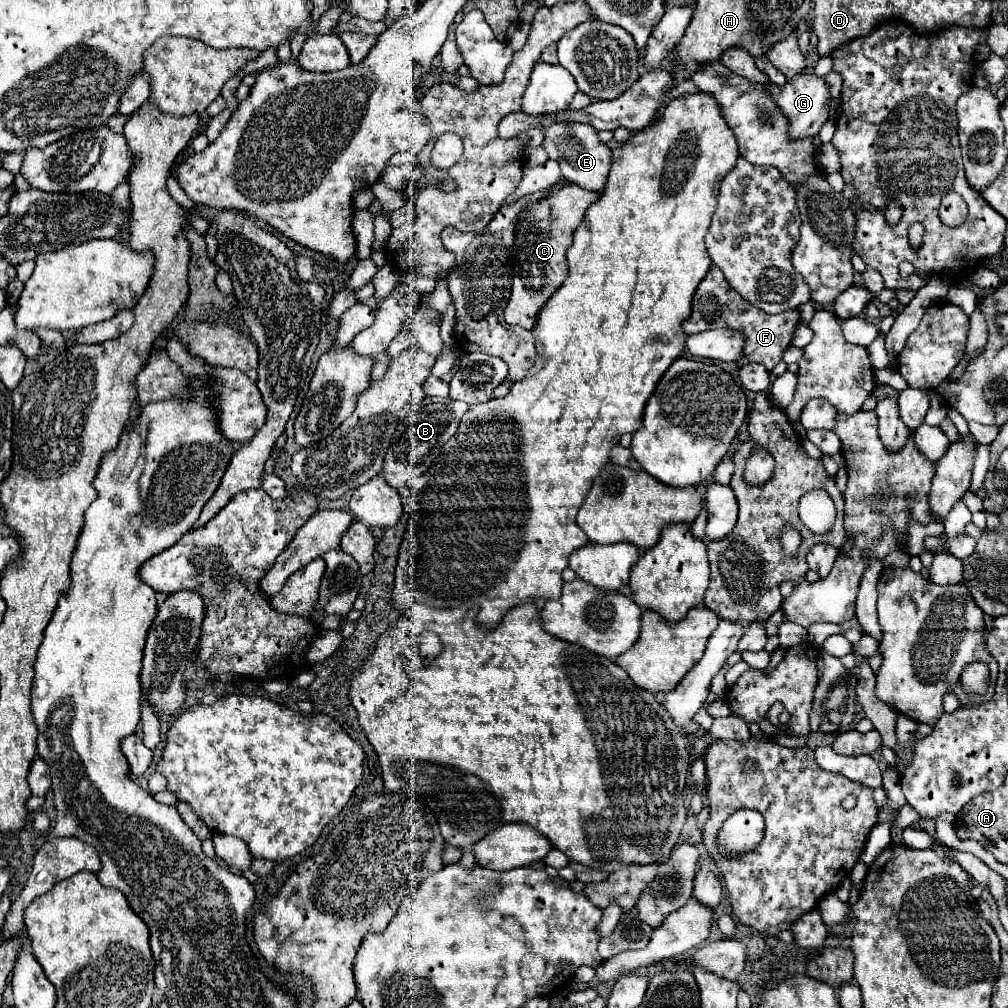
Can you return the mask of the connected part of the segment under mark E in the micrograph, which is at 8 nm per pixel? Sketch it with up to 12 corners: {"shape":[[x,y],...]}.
{"shape":[[583,123],[545,131],[543,149],[567,181],[601,193],[611,149]]}

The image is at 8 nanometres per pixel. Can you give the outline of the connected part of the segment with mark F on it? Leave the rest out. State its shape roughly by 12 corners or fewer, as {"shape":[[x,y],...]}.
{"shape":[[711,267],[695,291],[687,335],[739,329],[737,365],[771,371],[789,347],[799,311],[767,315]]}

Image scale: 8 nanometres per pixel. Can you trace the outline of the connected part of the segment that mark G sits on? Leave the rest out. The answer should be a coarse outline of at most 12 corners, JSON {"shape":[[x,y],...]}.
{"shape":[[801,73],[767,87],[791,139],[813,139],[829,117],[825,79]]}

